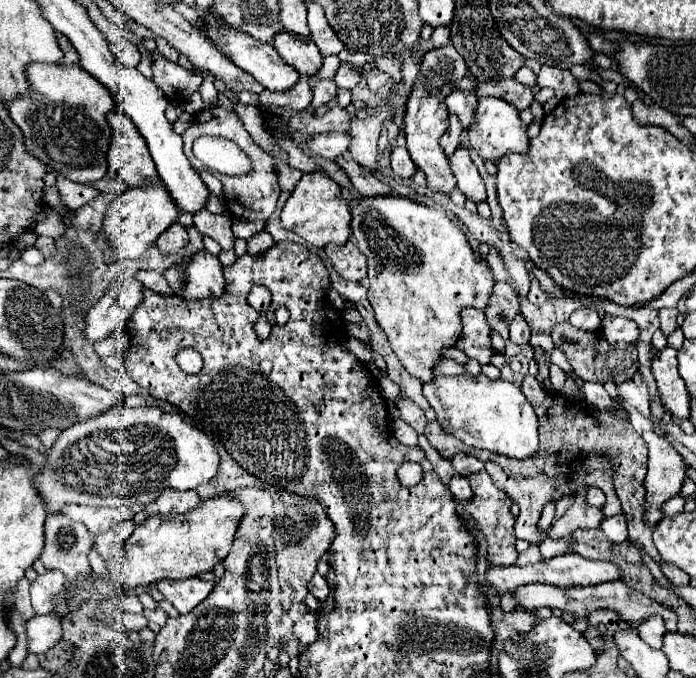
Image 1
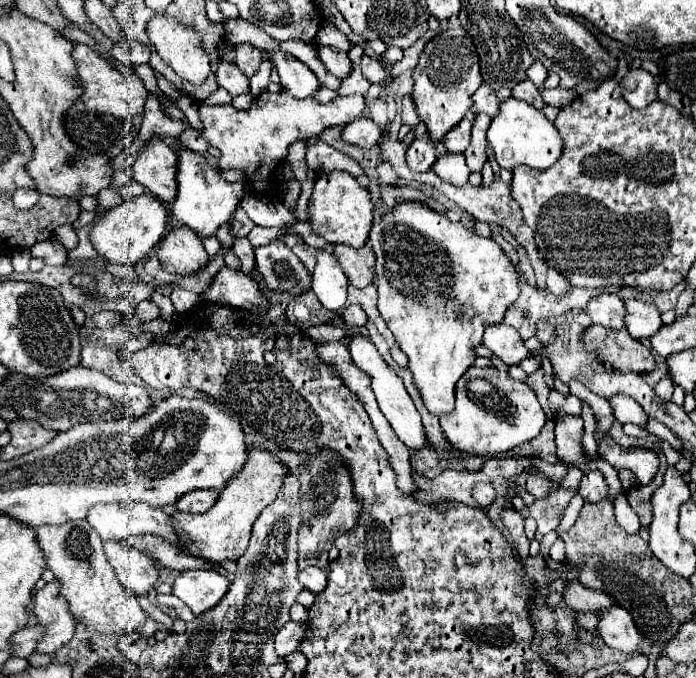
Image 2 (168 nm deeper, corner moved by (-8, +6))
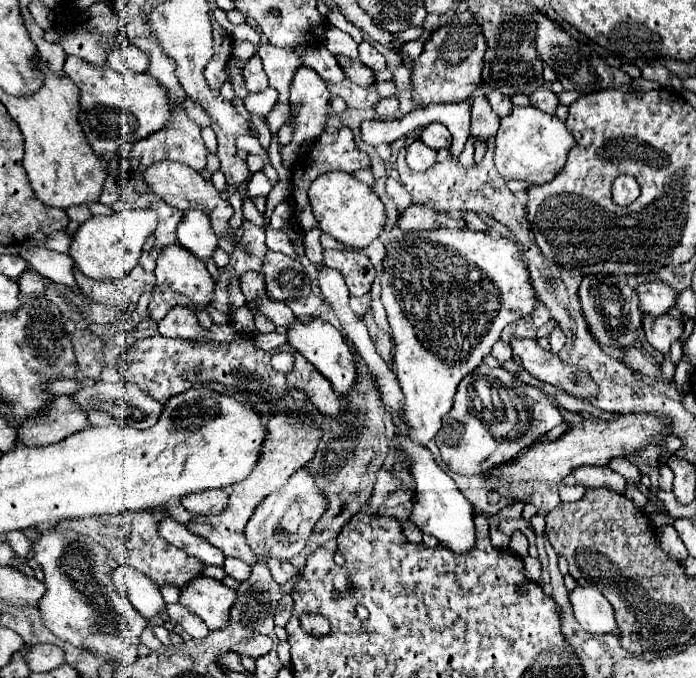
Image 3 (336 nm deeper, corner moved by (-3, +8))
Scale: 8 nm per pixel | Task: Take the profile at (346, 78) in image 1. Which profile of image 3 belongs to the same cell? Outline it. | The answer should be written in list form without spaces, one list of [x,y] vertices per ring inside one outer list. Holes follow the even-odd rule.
[[[361,42],[359,44],[359,60],[367,68],[371,68],[375,74],[381,72],[381,70],[385,70],[385,58],[383,58],[383,54],[379,54],[369,42]]]

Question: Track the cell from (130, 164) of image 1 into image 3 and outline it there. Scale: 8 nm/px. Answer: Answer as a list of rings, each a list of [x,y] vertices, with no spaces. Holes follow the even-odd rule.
[[[161,160],[157,164],[151,164],[151,168],[145,170],[145,176],[143,176],[145,184],[161,198],[165,200],[169,206],[175,206],[179,210],[187,210],[187,208],[197,208],[197,210],[203,210],[209,214],[211,222],[213,222],[213,230],[217,236],[225,236],[225,238],[231,238],[233,230],[229,228],[229,218],[233,216],[233,208],[231,204],[227,202],[227,198],[223,200],[221,194],[217,192],[217,188],[213,186],[211,180],[207,180],[203,174],[199,172],[193,172],[193,168],[181,164],[181,162],[173,162],[173,160]]]

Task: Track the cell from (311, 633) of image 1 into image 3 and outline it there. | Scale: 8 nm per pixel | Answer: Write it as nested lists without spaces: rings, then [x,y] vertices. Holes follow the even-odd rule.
[[[253,636],[247,642],[241,642],[239,646],[235,646],[235,652],[239,656],[259,658],[259,656],[267,654],[271,648],[273,648],[273,640],[269,636]]]

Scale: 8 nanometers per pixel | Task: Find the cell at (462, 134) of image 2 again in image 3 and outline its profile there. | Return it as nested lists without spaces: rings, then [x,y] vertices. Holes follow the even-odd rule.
[[[433,122],[423,130],[421,140],[433,150],[447,150],[447,148],[451,148],[453,136],[449,136],[449,128],[445,128],[443,124]]]

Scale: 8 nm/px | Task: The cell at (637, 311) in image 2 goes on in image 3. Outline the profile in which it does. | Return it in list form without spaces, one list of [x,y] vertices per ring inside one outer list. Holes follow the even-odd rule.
[[[647,282],[637,286],[639,308],[643,316],[659,316],[665,314],[671,306],[675,306],[675,292],[663,282]]]

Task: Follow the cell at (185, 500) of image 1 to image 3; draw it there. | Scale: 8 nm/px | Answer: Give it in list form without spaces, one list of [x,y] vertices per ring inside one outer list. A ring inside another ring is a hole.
[[[217,488],[217,490],[203,490],[195,492],[183,498],[185,510],[189,510],[193,516],[203,516],[203,514],[217,514],[227,506],[227,492]]]

